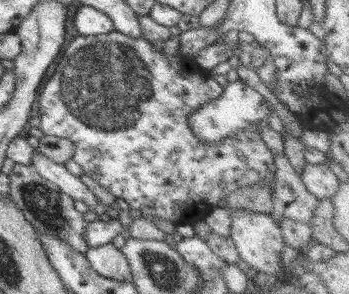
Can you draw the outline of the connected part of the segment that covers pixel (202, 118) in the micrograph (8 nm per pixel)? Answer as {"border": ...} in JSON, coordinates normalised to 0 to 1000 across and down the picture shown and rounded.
{"border":[[[688,272],[650,282],[639,316],[605,344],[587,347],[542,395],[542,425],[553,456],[593,483],[593,490],[628,490],[639,469],[673,456],[673,446],[731,446],[748,456],[748,442],[768,429],[771,350],[719,296],[708,296]]]}

